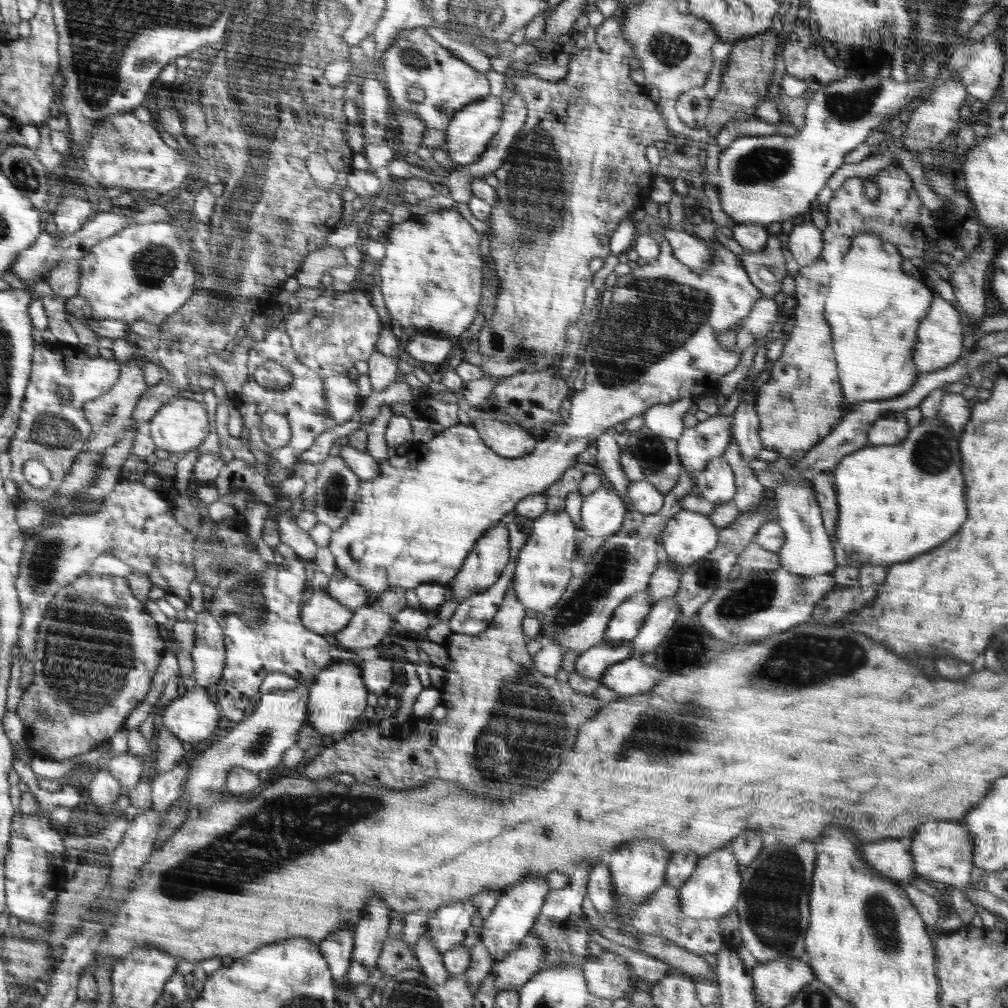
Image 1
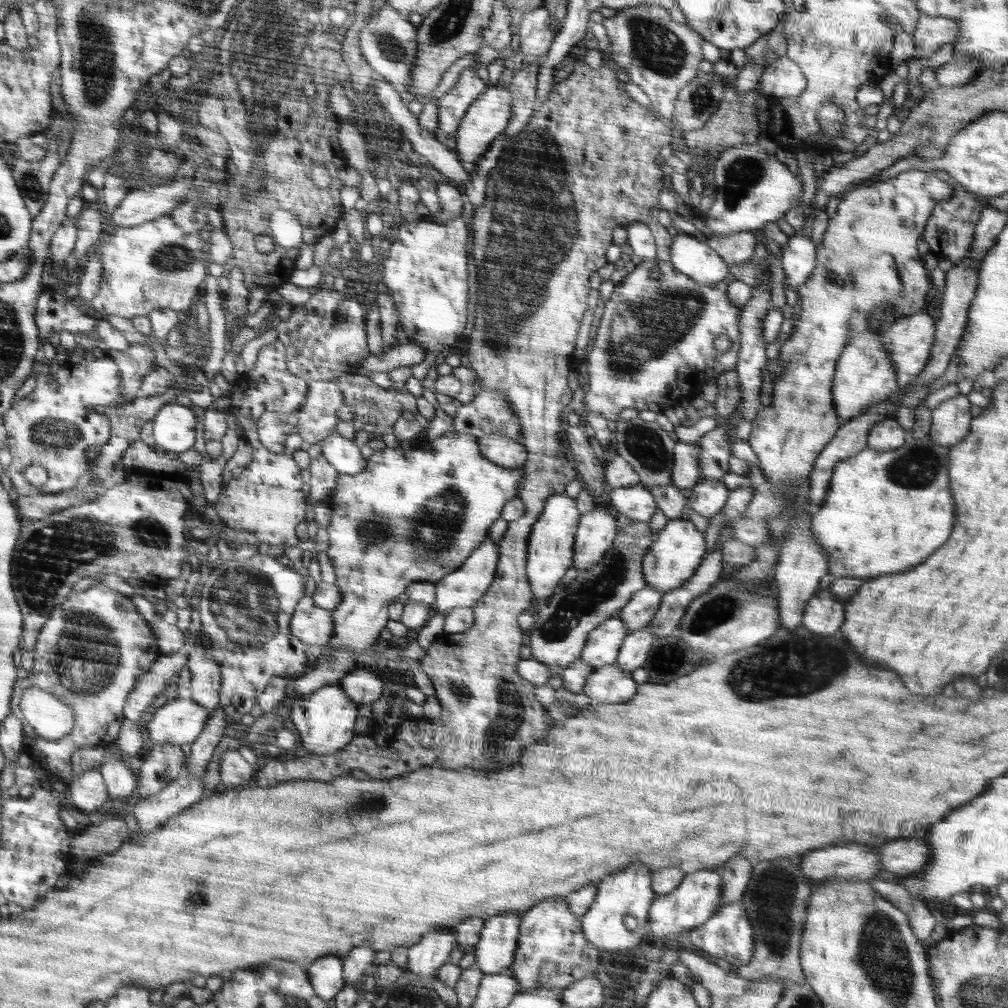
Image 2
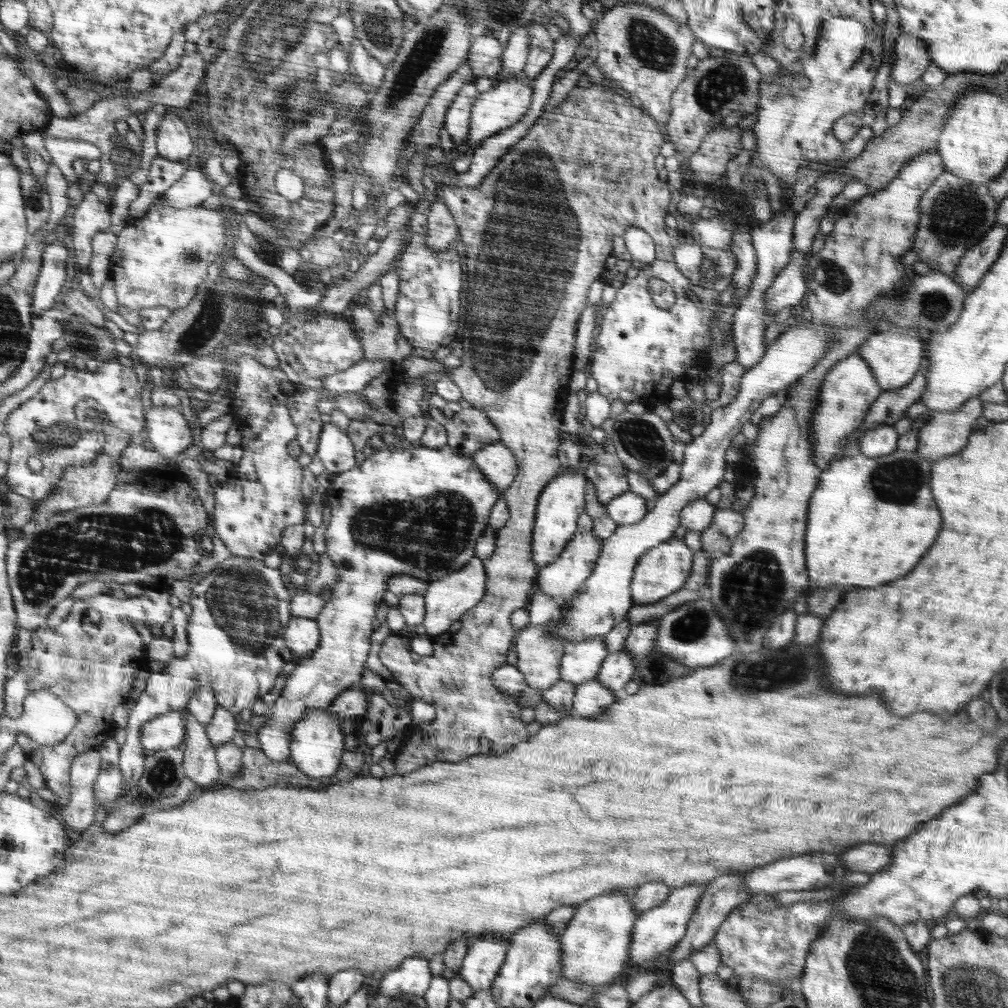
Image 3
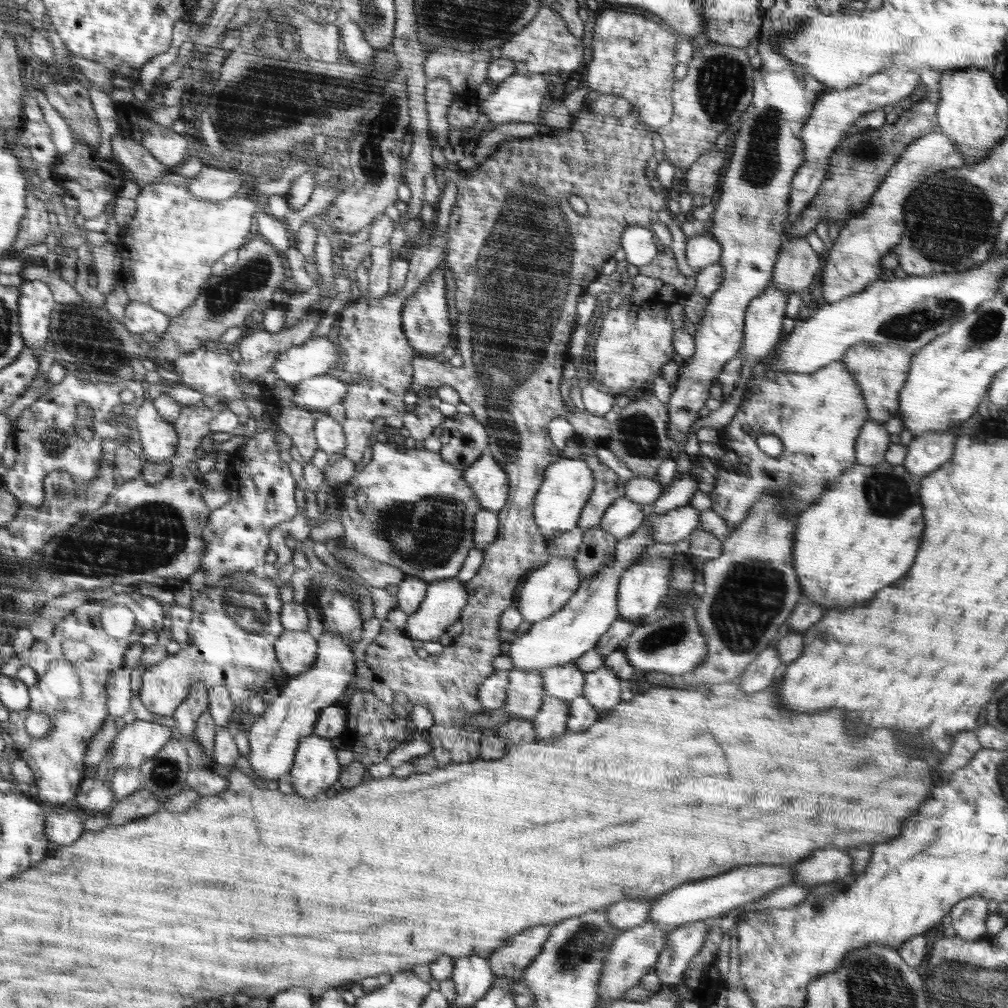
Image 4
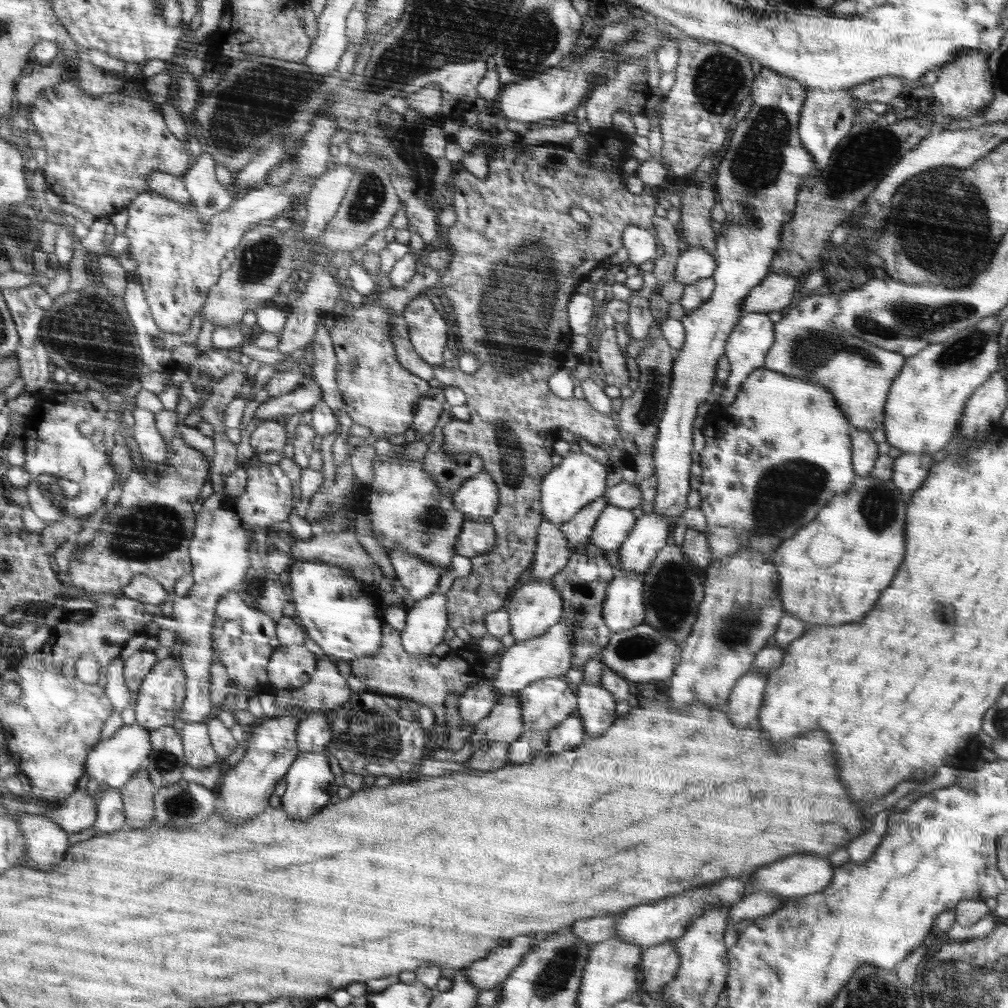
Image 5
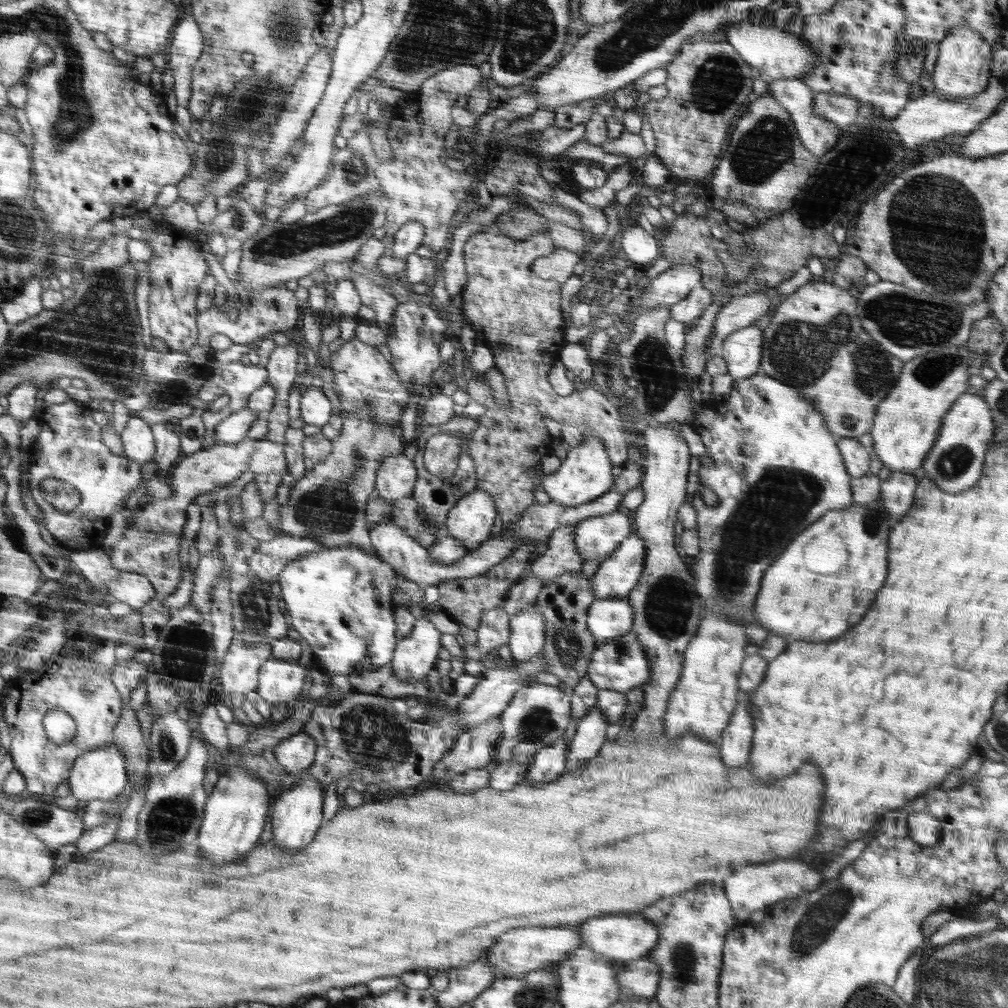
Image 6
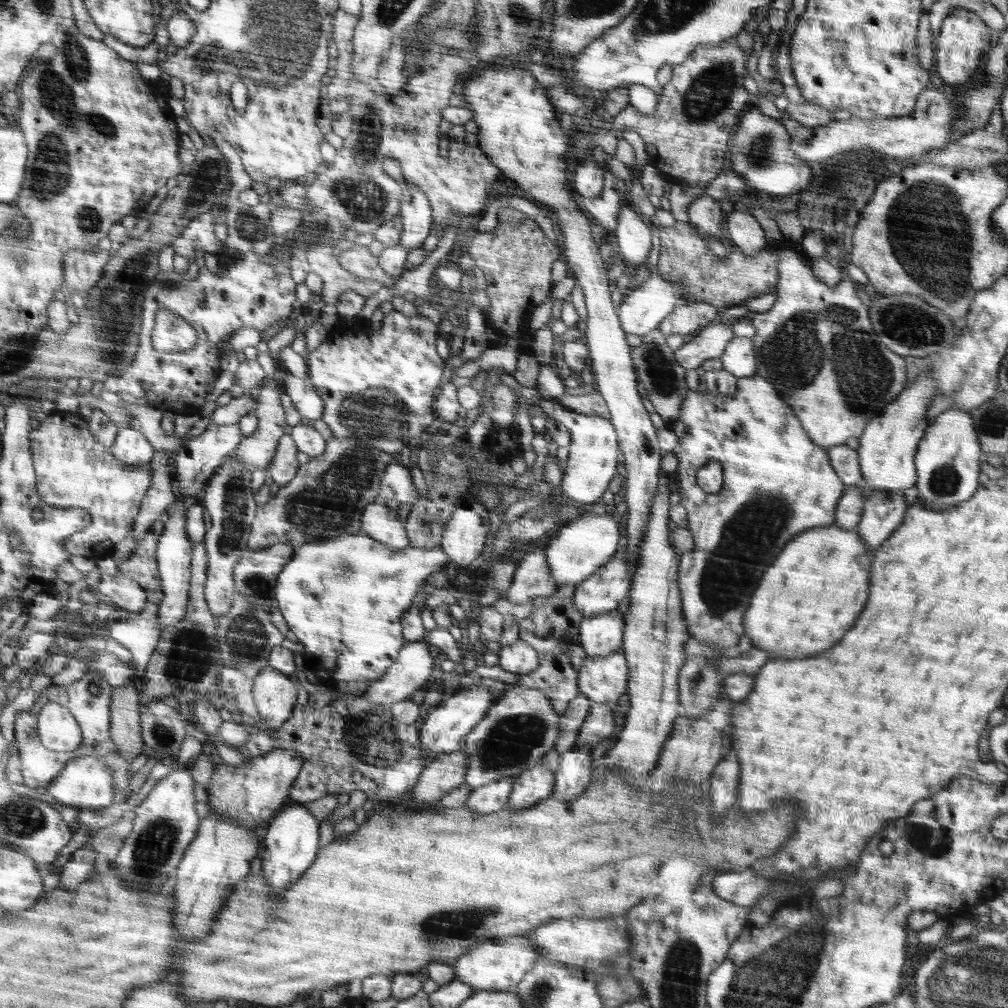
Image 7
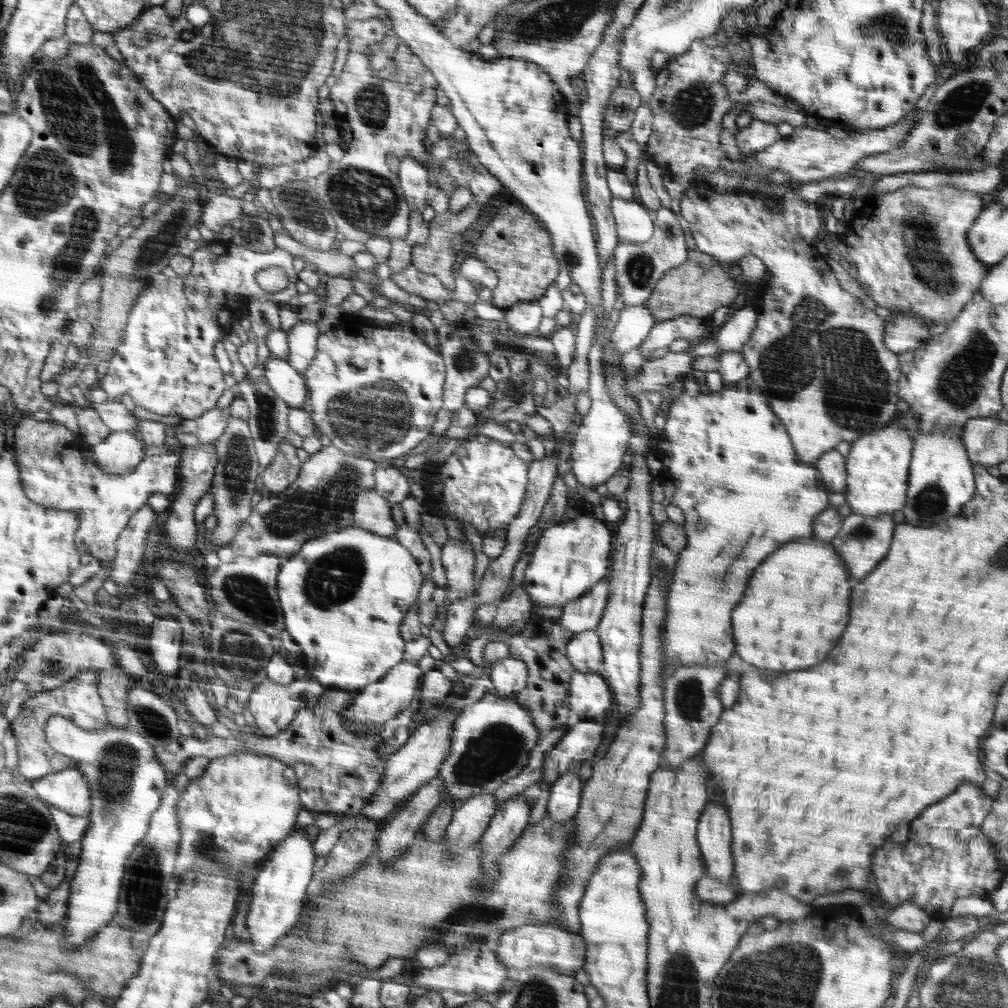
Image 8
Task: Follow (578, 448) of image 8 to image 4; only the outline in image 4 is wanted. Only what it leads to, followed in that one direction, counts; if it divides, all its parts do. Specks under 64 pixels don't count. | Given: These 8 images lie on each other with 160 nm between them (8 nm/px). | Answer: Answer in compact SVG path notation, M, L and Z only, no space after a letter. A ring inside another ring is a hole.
M562 457L546 469L533 506L536 524L546 542L552 540L554 535L560 535L561 532L569 531L577 526L580 513L592 494L593 486L592 469L583 458Z

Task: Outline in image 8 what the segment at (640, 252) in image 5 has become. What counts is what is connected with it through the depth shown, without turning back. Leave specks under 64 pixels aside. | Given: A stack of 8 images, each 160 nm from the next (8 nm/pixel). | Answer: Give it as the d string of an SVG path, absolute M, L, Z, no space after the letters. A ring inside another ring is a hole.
M613 198L611 213L616 224L619 242L632 245L635 249L653 236L653 213L640 202Z

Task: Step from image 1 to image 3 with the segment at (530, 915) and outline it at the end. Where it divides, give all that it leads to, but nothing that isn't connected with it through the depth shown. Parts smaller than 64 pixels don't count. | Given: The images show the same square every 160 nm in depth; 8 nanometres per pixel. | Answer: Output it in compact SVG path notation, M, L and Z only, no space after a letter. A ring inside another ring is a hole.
M487 932L470 944L457 976L464 978L473 992L489 990L506 960L508 944L510 940L503 934Z

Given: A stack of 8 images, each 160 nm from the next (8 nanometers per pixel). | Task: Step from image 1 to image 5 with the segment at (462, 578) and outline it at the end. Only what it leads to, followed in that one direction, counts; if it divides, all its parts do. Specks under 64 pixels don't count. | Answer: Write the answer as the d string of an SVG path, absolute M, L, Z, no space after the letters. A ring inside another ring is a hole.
M436 588L432 595L415 602L415 605L408 609L405 628L401 631L401 644L410 656L428 658L432 648L444 642L444 636L448 625L448 601L446 594L441 594Z

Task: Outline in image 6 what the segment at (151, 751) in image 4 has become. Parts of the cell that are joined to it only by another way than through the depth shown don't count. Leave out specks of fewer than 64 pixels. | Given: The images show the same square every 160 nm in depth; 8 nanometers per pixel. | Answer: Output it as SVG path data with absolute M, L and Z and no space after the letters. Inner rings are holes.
M111 743L79 757L68 778L68 784L72 796L77 798L80 803L87 803L91 800L114 801L117 795L126 788L128 780L126 757L115 743Z

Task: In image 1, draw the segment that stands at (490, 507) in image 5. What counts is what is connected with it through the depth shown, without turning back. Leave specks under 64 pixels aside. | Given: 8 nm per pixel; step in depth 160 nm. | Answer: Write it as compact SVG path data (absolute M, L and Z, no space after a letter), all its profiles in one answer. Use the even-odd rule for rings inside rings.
M480 410L479 417L472 425L486 446L506 458L526 456L535 449L537 443L530 428L515 421L497 418L494 413L487 414Z

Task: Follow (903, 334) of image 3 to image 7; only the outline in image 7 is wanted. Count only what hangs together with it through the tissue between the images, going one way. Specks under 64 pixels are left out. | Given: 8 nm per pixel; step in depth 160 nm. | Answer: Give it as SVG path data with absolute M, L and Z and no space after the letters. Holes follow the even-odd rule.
M781 240L780 243L776 244L772 242L768 243L768 245L774 245L775 254L777 254L778 279L775 288L777 301L770 310L762 314L755 313L751 317L756 331L756 334L751 338L756 355L756 375L773 384L775 391L778 392L781 399L786 401L793 411L796 412L798 420L801 421L802 428L806 431L810 440L813 440L814 444L827 449L828 447L845 443L850 437L859 437L863 433L864 428L866 428L866 425L874 417L880 416L883 413L883 409L887 408L887 404L898 398L898 395L905 389L906 364L904 364L902 356L898 356L894 351L888 350L877 337L872 321L869 319L869 310L858 295L856 295L856 289L853 287L854 282L850 278L844 277L837 283L836 287L828 287L812 273L810 259L803 252L801 244L794 241L791 241L790 244L788 241L791 240Z

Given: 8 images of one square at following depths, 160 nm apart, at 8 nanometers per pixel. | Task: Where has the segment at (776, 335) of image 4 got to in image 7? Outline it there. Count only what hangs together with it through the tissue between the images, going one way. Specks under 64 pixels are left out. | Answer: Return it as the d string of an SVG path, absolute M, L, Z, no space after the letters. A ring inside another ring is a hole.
M733 336L719 359L722 369L736 378L746 378L756 374L756 355L750 338Z

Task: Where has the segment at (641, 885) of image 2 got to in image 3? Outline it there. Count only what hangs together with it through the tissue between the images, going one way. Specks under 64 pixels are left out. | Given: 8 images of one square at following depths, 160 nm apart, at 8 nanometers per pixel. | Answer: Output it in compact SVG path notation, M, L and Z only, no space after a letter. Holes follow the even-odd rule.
M637 888L611 890L577 906L571 922L559 936L561 976L564 979L602 988L621 973L629 958L632 930L638 916L631 903L636 891Z

